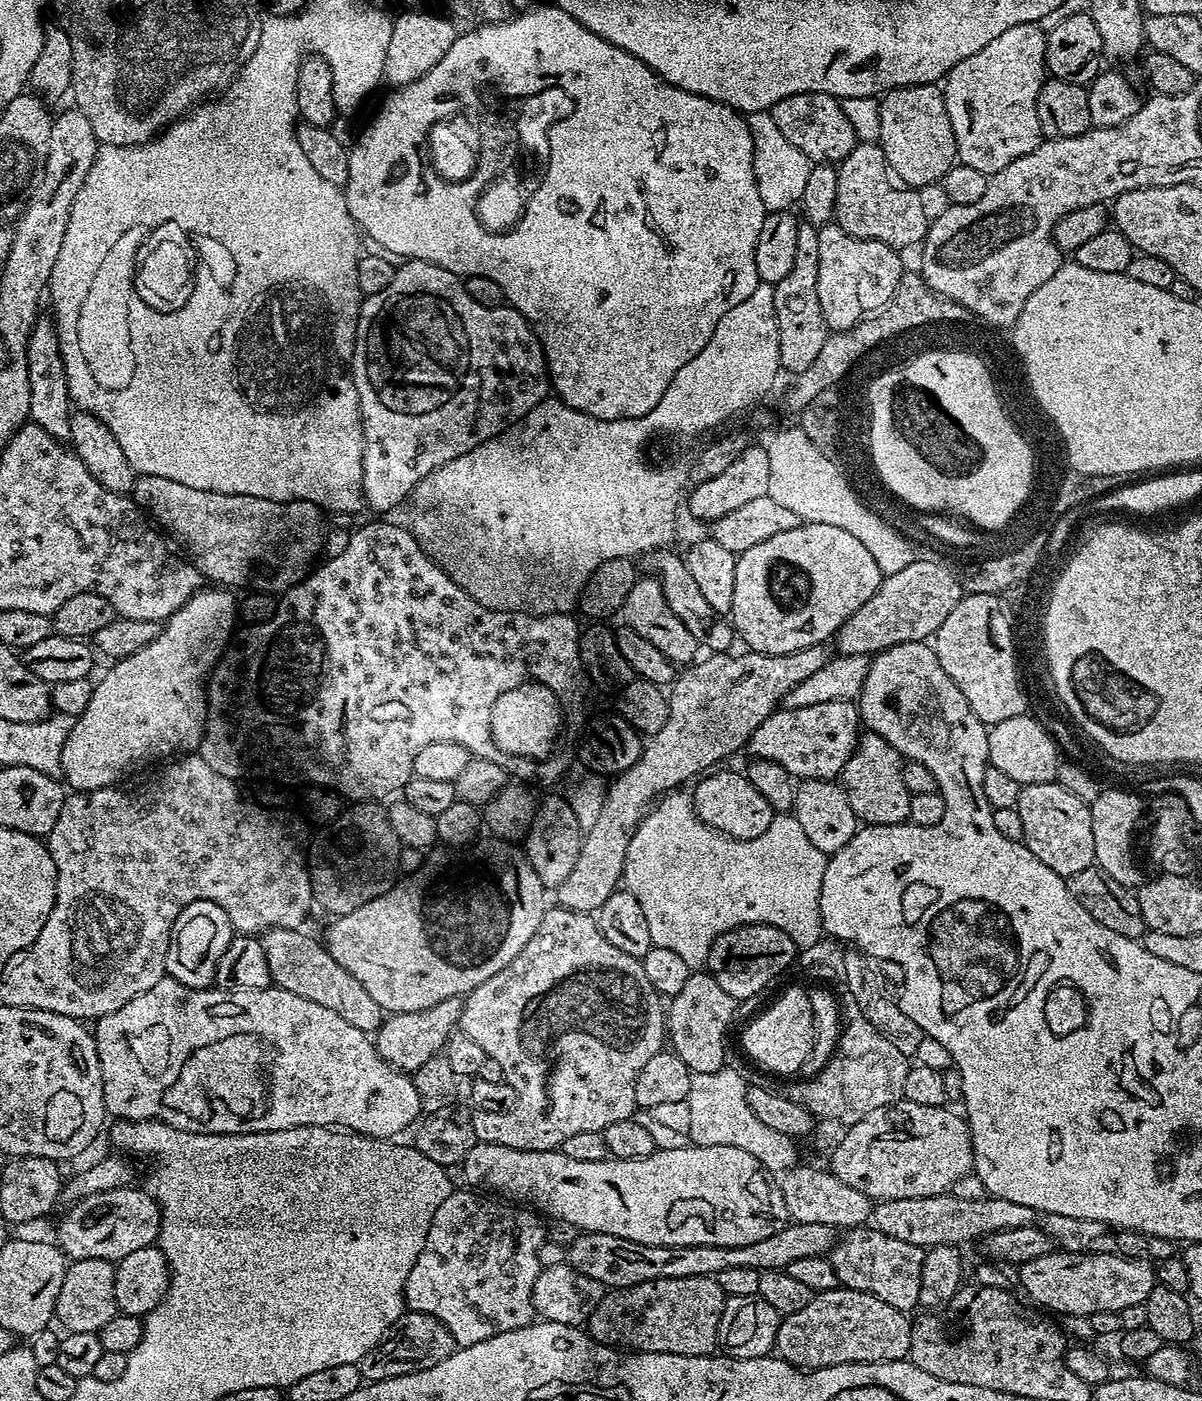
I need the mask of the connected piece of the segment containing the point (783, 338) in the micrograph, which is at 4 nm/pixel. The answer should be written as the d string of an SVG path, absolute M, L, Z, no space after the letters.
M807 222L800 224L798 246L794 246L794 266L782 282L774 285L774 310L778 322L778 354L780 367L785 373L805 372L822 351L830 334L818 302L818 229Z

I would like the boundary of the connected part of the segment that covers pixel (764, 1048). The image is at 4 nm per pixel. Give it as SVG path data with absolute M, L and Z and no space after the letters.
M802 987L788 988L757 1020L752 1020L744 1028L740 1040L744 1043L744 1052L752 1060L757 1060L764 1068L769 1068L772 1072L788 1078L793 1074L799 1073L802 1062L806 1062L812 1055L812 1043L814 1042L814 1010L810 1006L810 998L807 991Z

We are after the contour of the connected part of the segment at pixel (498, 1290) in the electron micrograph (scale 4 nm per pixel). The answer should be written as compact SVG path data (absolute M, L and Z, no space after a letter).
M472 1190L453 1191L438 1206L438 1214L430 1222L430 1234L426 1234L426 1246L422 1246L422 1254L418 1254L404 1287L407 1311L438 1318L462 1348L533 1323L532 1291L541 1269L538 1248L546 1239L545 1221L533 1209L496 1198L479 1200L476 1196Z

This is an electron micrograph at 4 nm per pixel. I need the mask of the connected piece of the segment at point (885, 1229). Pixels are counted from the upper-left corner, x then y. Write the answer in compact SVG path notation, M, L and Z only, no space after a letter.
M945 1194L930 1198L894 1198L873 1203L870 1224L882 1234L890 1234L890 1238L902 1238L902 1242L910 1242L927 1250L937 1248L939 1244L965 1246L971 1240L980 1242L998 1230L1033 1227L1037 1220L1036 1209L1021 1206L1018 1202L1006 1202L1006 1198L985 1194L978 1198L978 1202L970 1202L967 1198L954 1198Z

